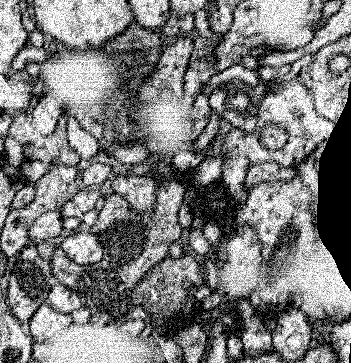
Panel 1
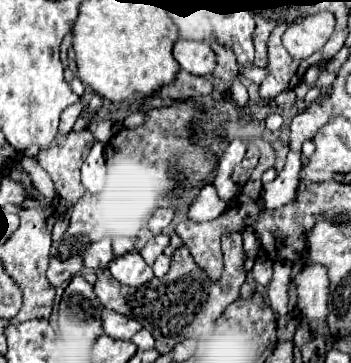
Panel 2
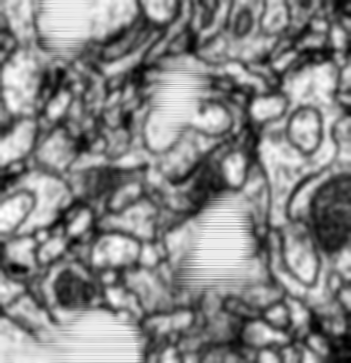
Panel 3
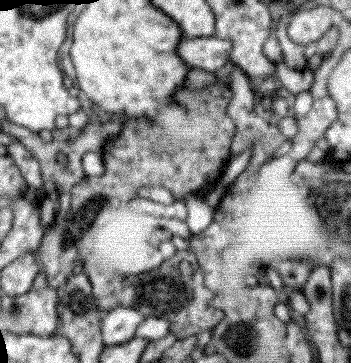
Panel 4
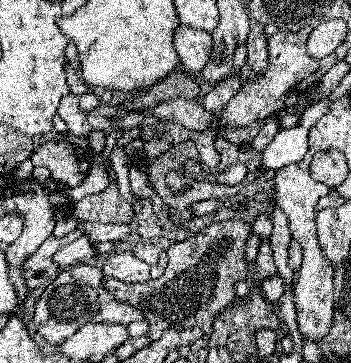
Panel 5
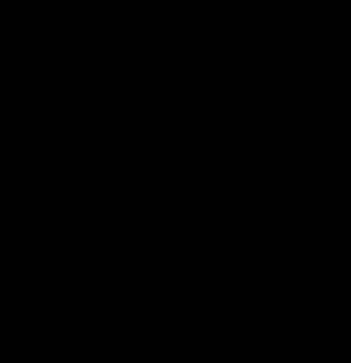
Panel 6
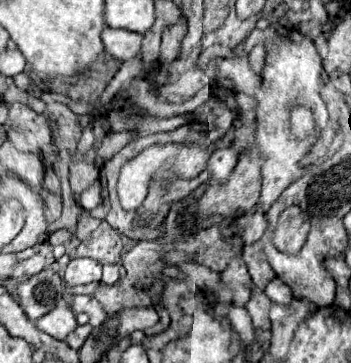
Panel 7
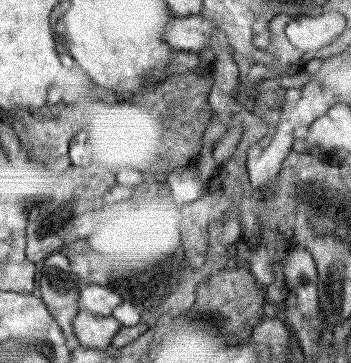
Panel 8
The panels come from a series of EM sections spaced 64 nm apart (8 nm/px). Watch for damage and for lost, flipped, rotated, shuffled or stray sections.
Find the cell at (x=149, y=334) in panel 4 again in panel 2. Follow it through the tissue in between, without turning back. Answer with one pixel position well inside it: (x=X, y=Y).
(x=144, y=340)

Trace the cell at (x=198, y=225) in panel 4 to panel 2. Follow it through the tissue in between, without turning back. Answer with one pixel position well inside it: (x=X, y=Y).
(x=206, y=208)

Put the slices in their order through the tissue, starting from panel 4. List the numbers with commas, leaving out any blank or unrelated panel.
4, 8, 2, 1, 5, 3, 7

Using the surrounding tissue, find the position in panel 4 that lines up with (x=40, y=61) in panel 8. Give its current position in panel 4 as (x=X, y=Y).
(x=50, y=96)

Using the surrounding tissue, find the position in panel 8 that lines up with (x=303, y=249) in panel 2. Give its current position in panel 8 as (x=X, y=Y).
(x=285, y=231)

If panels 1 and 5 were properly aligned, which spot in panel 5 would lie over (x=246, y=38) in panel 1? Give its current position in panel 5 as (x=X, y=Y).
(x=290, y=76)

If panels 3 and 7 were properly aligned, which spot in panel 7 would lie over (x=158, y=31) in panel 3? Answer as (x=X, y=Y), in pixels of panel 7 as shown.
(x=127, y=70)

